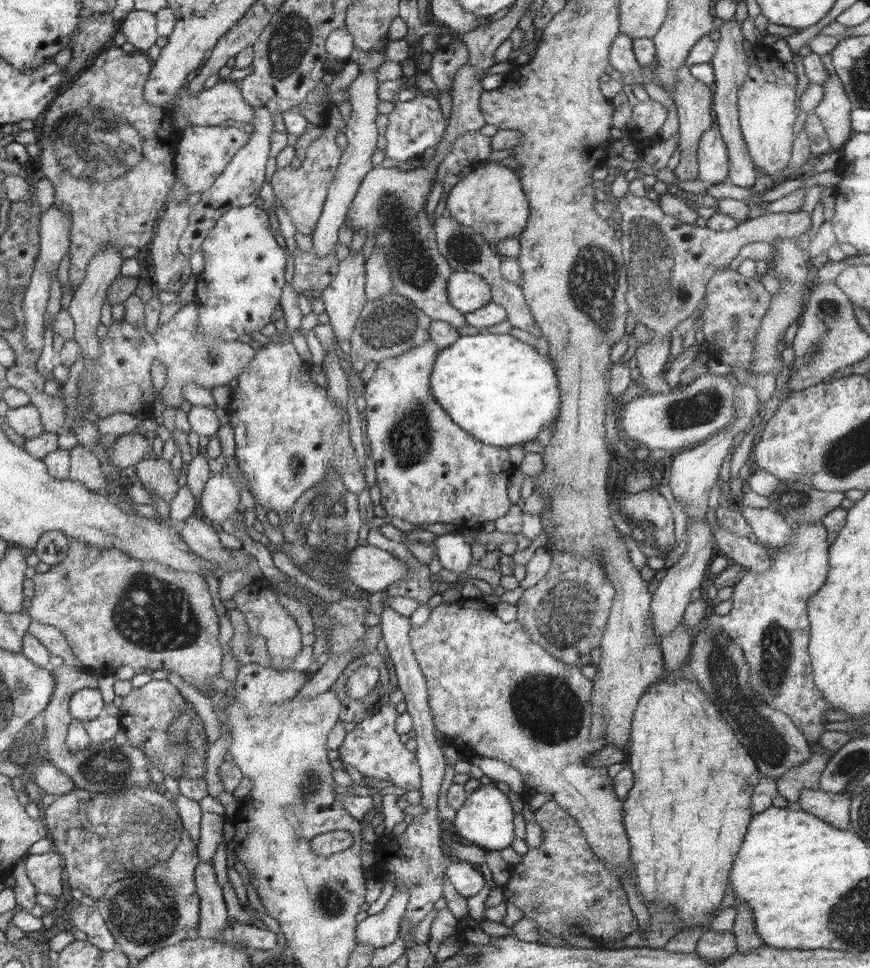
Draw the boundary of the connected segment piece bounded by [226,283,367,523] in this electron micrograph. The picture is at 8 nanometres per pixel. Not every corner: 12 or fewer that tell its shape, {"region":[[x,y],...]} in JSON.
{"region":[[258,345],[226,409],[238,468],[285,522],[335,466],[360,494],[350,416],[292,346]]}

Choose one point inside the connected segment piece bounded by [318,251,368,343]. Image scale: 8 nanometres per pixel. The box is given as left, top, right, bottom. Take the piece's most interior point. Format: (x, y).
(345, 298)

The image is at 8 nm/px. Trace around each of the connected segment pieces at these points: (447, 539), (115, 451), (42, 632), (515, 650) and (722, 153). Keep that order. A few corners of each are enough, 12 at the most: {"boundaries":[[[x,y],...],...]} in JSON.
{"boundaries":[[[461,532],[438,535],[435,554],[443,568],[461,574],[474,560]],[[121,435],[109,462],[120,470],[135,466],[153,450],[144,435]],[[31,622],[27,630],[51,655],[85,670],[59,628]],[[489,598],[409,630],[435,728],[629,871],[595,682]],[[715,124],[700,137],[697,178],[728,181],[729,154]]]}

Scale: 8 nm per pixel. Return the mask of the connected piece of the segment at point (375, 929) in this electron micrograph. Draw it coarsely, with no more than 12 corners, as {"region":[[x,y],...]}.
{"region":[[396,890],[384,910],[360,922],[357,944],[398,939],[408,899]]}

